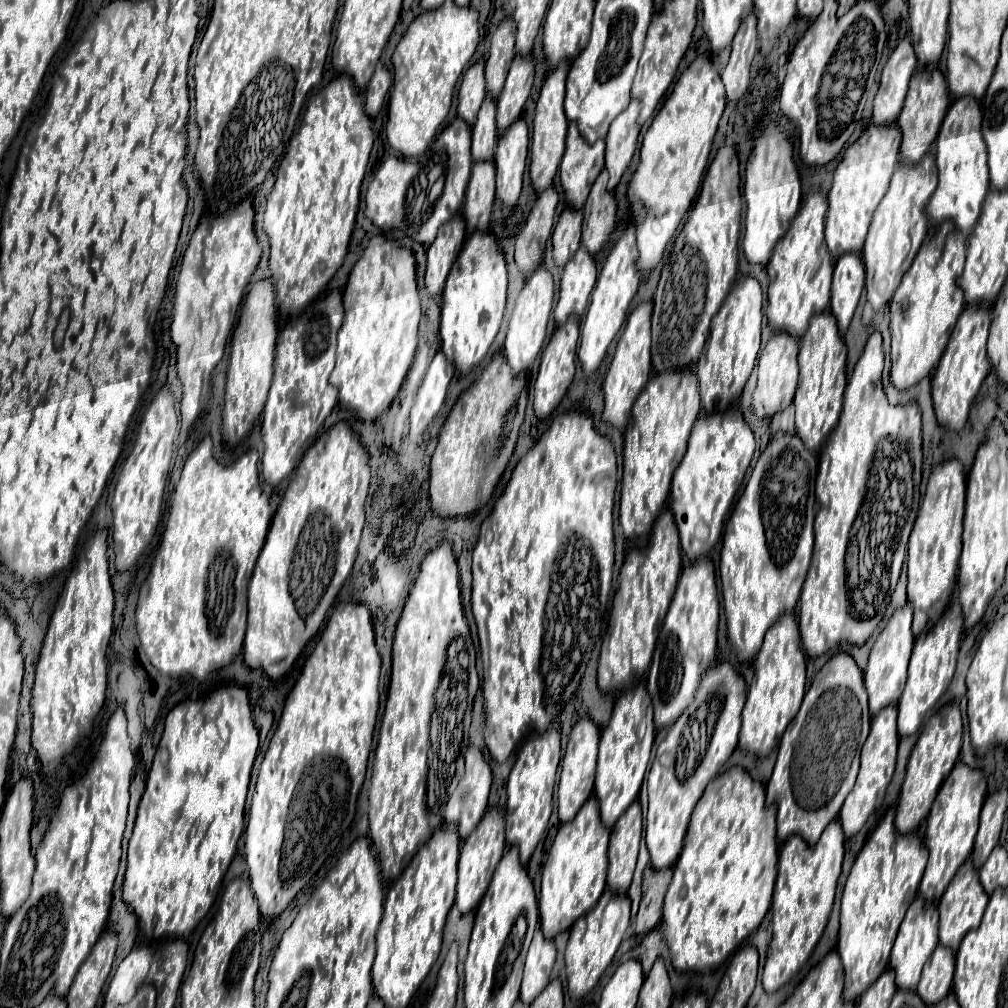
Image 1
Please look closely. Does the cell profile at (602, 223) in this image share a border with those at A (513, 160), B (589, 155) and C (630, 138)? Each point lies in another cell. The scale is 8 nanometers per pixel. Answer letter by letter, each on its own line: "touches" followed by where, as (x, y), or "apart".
A: apart
B: touches (591, 188)
C: touches (607, 180)

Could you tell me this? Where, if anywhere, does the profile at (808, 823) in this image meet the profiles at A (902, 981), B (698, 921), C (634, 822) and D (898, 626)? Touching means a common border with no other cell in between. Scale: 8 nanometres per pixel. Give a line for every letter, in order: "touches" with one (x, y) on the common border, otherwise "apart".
A: apart
B: touches (766, 798)
C: apart
D: touches (868, 695)

